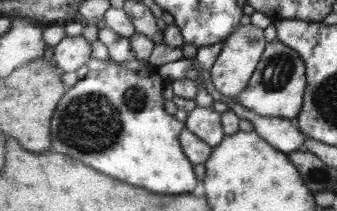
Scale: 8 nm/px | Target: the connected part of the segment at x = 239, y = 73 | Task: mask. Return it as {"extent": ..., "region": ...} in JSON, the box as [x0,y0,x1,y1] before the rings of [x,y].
{"extent":[209,23,268,97],"region":[[[250,23],[236,28],[233,34],[224,39],[222,43],[223,47],[221,47],[219,55],[217,55],[216,61],[209,69],[211,82],[222,95],[236,97],[248,87],[252,75],[260,64],[261,54],[264,54],[263,50],[268,46],[268,42],[265,40],[263,28]]]}

